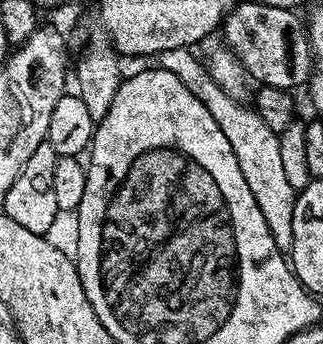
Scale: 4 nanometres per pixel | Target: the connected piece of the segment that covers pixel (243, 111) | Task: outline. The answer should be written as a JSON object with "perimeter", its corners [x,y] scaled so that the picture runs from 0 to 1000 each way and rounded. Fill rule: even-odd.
{"perimeter":[[[588,140],[492,151],[483,180],[514,209],[557,227],[557,238],[567,238],[570,250],[579,250],[582,262],[619,288],[619,297],[628,297],[632,314],[666,346],[731,453],[743,500],[768,538],[768,552],[780,555],[780,570],[793,581],[796,599],[805,602],[808,622],[817,625],[845,701],[876,738],[895,735],[904,715],[904,625],[913,622],[920,561],[882,526],[861,392],[833,378],[789,317],[771,305],[755,308],[752,294],[684,262],[656,230],[650,209],[641,206],[635,183],[619,169],[613,174],[594,154]]]}

